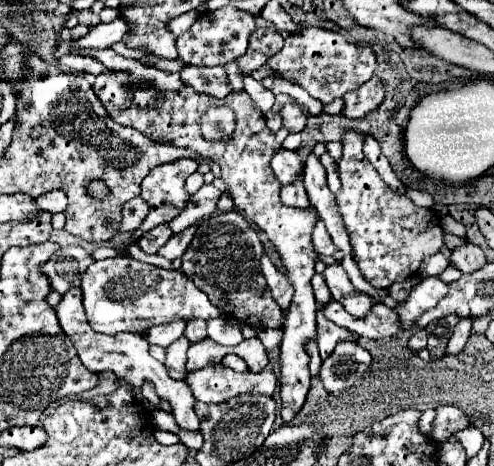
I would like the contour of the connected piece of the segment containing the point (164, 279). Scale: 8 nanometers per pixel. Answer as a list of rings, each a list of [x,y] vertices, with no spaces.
[[[116,256],[112,260],[92,262],[82,276],[84,308],[90,326],[102,334],[138,332],[146,334],[152,326],[166,324],[172,320],[188,318],[226,318],[220,308],[216,308],[204,292],[200,292],[184,272],[164,270],[152,264],[138,262],[130,256]]]

